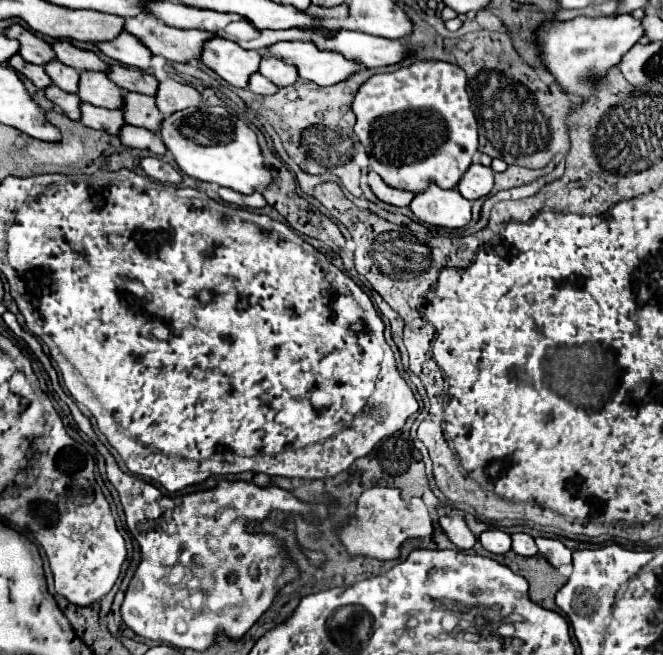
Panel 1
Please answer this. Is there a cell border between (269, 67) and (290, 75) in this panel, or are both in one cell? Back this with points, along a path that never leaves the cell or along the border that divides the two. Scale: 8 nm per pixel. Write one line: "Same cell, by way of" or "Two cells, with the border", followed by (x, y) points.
Same cell, by way of (279, 74)

